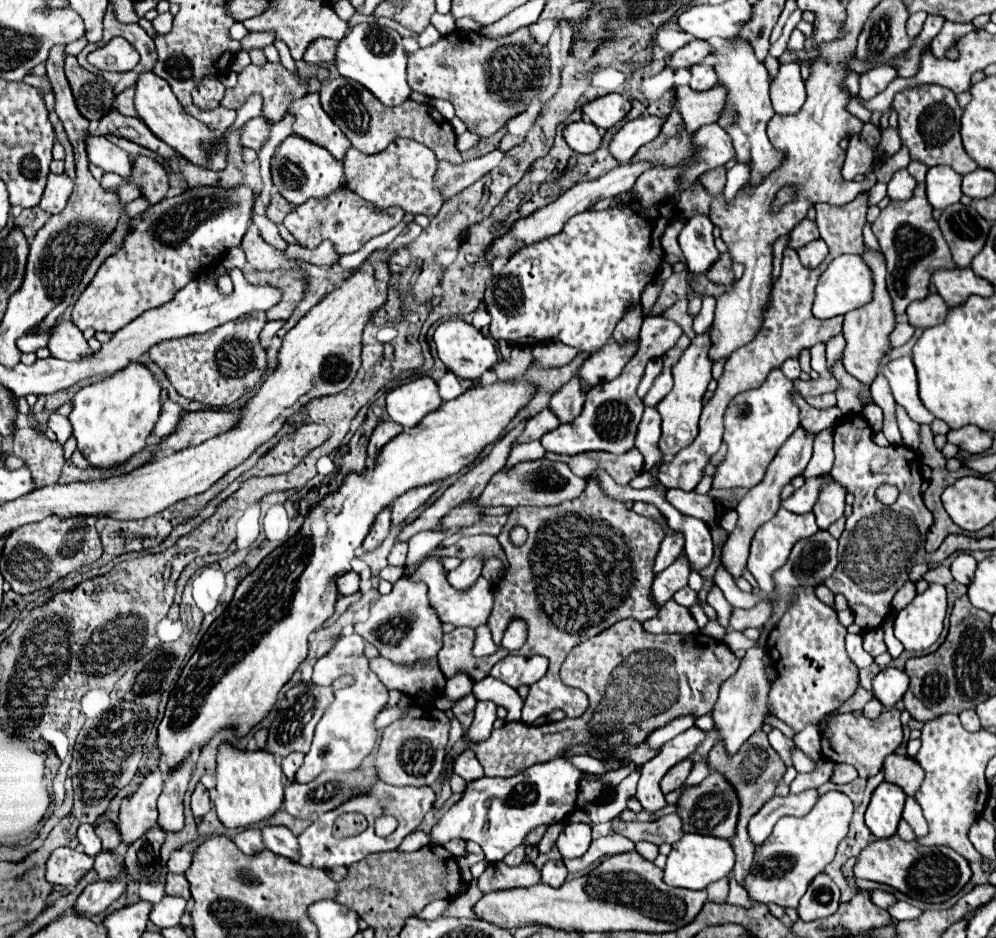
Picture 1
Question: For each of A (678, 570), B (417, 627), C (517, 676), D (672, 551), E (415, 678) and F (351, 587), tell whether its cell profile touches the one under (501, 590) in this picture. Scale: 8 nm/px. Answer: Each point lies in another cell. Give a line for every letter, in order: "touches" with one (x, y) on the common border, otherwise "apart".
A: touches (649, 594)
B: touches (441, 645)
C: touches (534, 655)
D: touches (655, 555)
E: touches (440, 669)
F: apart

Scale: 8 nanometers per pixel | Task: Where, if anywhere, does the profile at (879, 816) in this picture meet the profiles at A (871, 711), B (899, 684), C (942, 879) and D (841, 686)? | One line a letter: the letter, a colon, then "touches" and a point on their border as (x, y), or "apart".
A: apart
B: apart
C: touches (884, 837)
D: apart

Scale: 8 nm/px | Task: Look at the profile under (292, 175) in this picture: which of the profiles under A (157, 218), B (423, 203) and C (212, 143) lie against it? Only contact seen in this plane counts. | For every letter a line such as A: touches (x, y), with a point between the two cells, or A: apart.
A: apart
B: touches (343, 171)
C: apart

